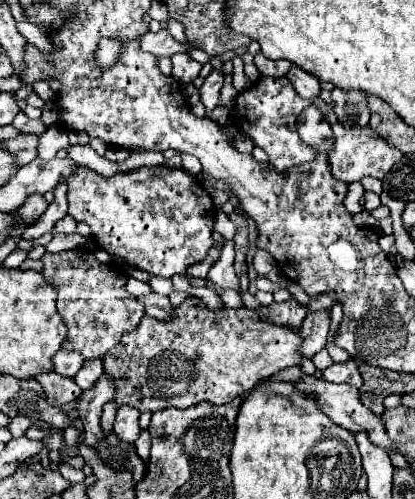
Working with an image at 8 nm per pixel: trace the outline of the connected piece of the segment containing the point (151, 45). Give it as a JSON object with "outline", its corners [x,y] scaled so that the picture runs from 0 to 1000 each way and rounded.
{"outline":[[[383,60],[383,64],[354,64],[340,76],[340,100],[364,104],[369,112],[388,116],[388,112],[417,112],[427,104],[455,104],[460,96],[470,96],[470,88],[460,84],[427,84],[407,60]]]}

